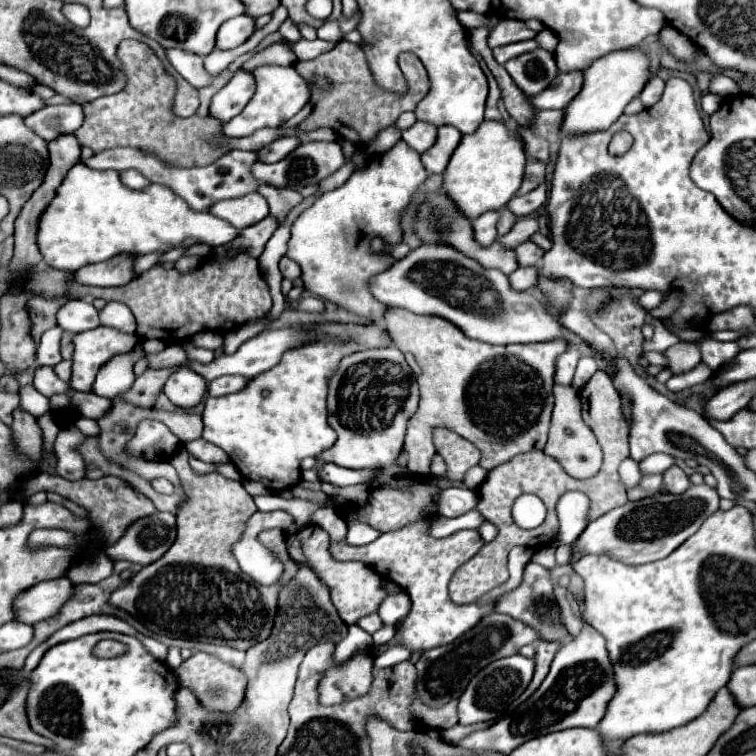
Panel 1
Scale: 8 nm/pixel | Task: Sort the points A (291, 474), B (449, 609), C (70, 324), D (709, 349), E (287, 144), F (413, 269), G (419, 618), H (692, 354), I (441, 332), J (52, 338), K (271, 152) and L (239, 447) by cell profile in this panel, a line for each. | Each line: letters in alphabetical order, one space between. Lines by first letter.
A L
B G
C
D
E K
F
H
I
J

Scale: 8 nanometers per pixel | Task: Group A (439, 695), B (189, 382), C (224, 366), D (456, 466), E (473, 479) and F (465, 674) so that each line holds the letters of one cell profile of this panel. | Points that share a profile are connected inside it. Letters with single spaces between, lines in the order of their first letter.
A F
B
C
D
E

